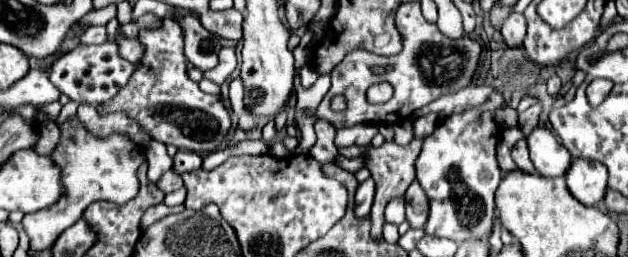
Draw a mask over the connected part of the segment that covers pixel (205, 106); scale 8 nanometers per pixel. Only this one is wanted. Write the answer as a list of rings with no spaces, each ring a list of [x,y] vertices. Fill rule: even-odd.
[[[162,18],[158,28],[142,28],[138,32],[138,40],[144,46],[142,60],[134,64],[134,74],[130,76],[126,88],[102,106],[96,106],[98,114],[108,116],[112,112],[124,112],[128,118],[136,120],[152,140],[172,144],[178,150],[206,154],[216,150],[230,130],[230,114],[218,96],[212,98],[204,94],[198,84],[190,80],[182,48],[184,36],[178,22]]]

